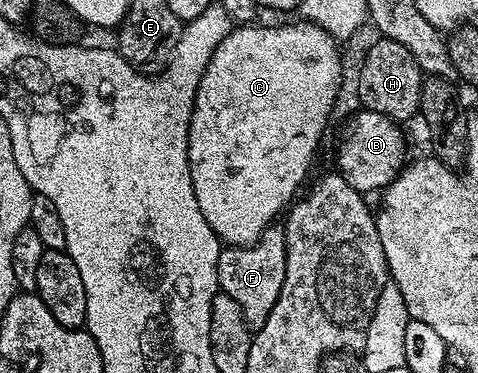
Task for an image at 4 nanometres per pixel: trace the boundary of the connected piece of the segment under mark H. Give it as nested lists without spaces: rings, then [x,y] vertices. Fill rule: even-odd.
[[[377,38],[377,41],[370,46],[369,53],[366,54],[365,61],[361,64],[361,73],[357,76],[357,96],[361,99],[360,107],[366,112],[383,114],[395,122],[409,120],[412,116],[416,117],[421,106],[422,79],[421,67],[415,62],[415,58],[411,58],[411,50],[407,50],[407,46],[402,46],[394,40]]]

